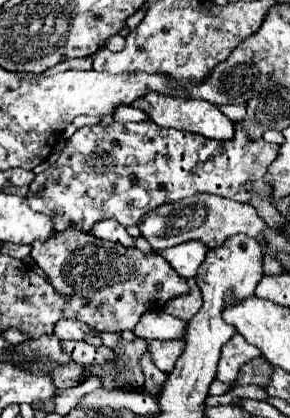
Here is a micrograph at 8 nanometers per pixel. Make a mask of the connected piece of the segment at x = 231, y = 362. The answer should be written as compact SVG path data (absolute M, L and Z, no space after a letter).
M236 334L236 340L228 340L228 344L224 344L224 348L222 348L222 358L218 364L216 380L226 382L226 384L234 384L240 374L240 368L248 360L254 360L260 356L262 356L262 352L256 346L248 344L240 334Z

